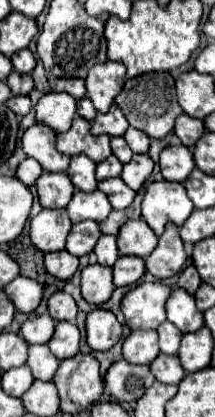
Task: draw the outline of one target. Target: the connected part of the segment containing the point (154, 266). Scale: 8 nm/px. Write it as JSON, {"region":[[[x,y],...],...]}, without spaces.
{"region":[[[168,223],[166,231],[158,239],[158,247],[146,257],[146,271],[156,279],[168,279],[182,271],[188,255],[184,251],[182,239],[178,235],[178,225]]]}

